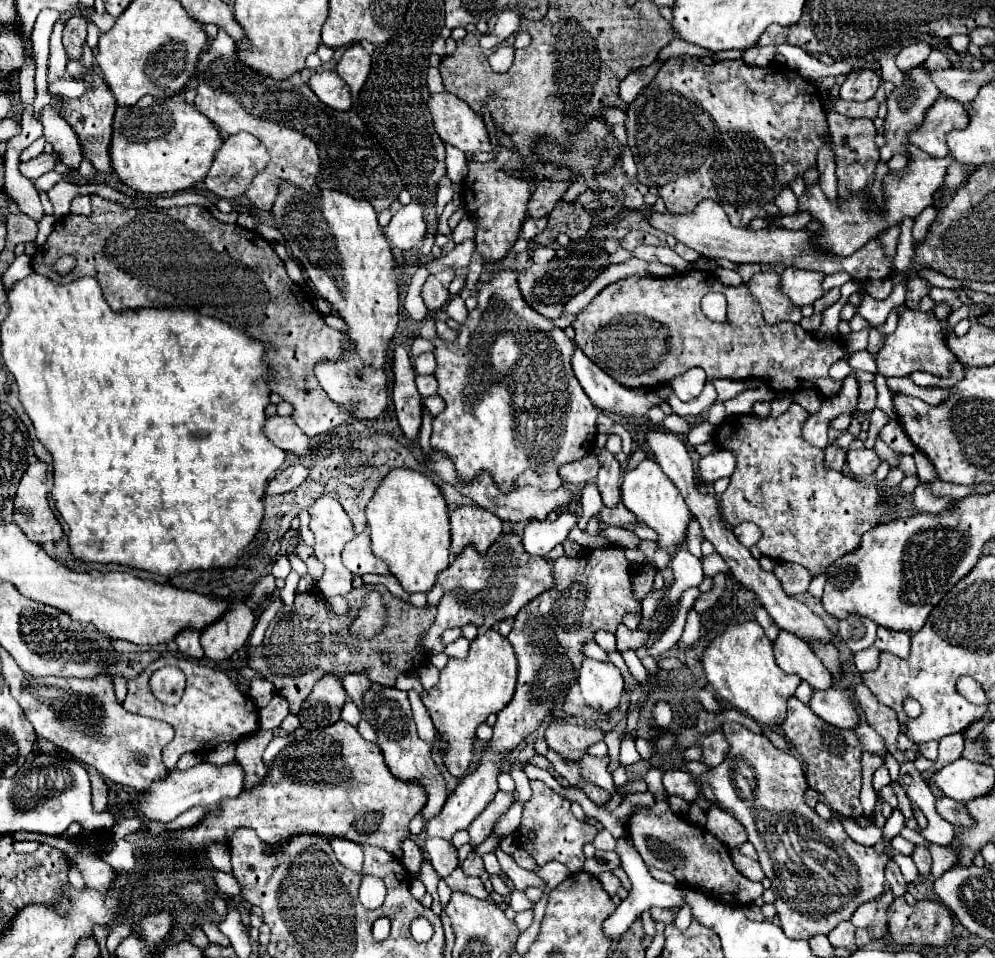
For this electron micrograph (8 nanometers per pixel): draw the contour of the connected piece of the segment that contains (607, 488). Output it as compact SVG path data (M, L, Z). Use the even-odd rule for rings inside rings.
M606 448L596 450L598 460L600 460L600 472L598 472L598 488L602 494L602 502L608 508L616 508L620 502L620 484L622 484L622 468L614 454L610 454Z

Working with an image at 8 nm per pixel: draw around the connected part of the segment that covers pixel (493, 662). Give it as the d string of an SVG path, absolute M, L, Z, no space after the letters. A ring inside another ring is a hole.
M490 628L478 634L470 644L468 658L450 658L446 668L440 670L440 682L434 690L422 692L422 704L426 706L442 744L442 764L454 778L462 778L472 762L476 728L510 702L516 688L516 666L510 642L496 628Z

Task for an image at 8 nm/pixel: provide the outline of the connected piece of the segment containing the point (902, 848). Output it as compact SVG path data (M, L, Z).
M896 836L896 838L892 840L892 848L894 848L896 852L904 854L904 856L910 856L910 854L914 852L914 844L910 844L910 842L902 838L902 836Z

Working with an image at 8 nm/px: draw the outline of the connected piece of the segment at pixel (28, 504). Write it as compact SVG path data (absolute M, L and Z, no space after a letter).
M34 462L24 472L14 500L14 524L38 544L46 540L56 542L64 536L48 506L46 488L46 464Z

